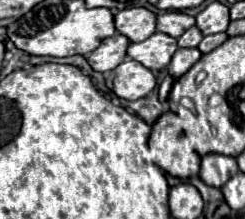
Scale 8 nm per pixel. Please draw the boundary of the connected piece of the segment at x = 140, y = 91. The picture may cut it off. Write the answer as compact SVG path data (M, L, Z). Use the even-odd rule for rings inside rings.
M127 59L117 69L111 71L109 85L117 97L133 101L149 95L157 85L157 81L147 67L143 67L133 59Z

